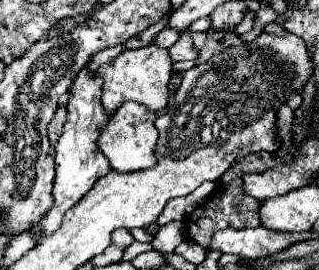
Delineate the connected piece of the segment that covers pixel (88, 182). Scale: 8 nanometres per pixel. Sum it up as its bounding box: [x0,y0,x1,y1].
[33,65,111,239]

